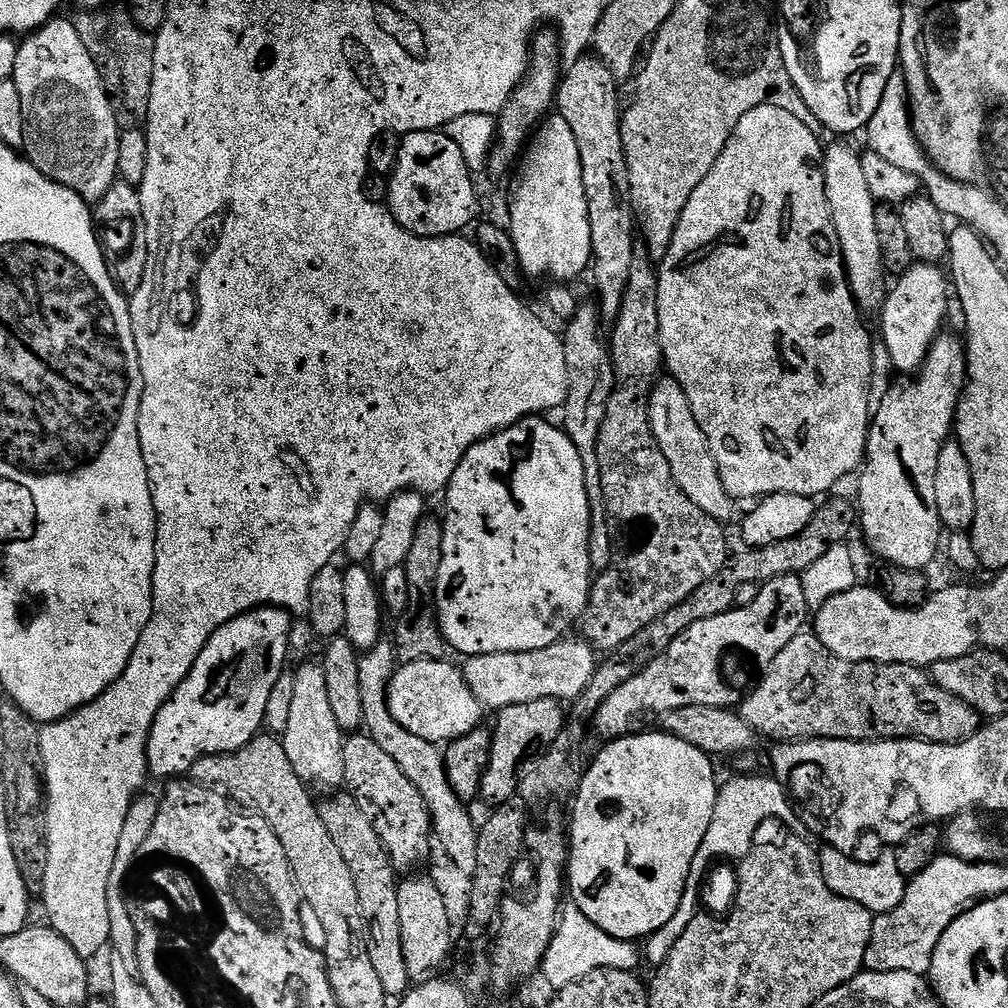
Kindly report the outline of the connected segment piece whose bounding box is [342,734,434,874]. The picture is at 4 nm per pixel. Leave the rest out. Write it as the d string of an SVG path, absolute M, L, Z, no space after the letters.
M352 734L345 739L342 762L347 795L352 796L362 814L370 818L397 873L408 874L416 870L411 868L418 867L434 848L432 819L418 788L402 774L394 758L366 734Z

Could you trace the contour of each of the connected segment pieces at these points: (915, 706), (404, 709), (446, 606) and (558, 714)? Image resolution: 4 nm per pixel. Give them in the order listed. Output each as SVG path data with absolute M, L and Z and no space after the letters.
M811 631L799 632L774 658L772 665L761 675L758 683L745 695L744 701L738 705L738 714L751 726L753 733L769 736L772 742L795 742L797 740L925 740L931 744L956 744L960 740L970 738L982 727L982 717L966 702L954 698L954 694L946 694L942 686L932 681L931 675L923 668L915 668L909 664L875 664L874 662L850 662L846 658L838 658Z
M442 659L400 664L388 684L388 706L394 722L437 746L470 734L481 727L483 720L480 719L486 715L484 705L474 698L463 671L448 663Z
M528 416L519 420L514 426L504 428L494 436L478 441L458 462L458 470L454 470L454 478L450 478L443 493L444 537L442 538L442 570L438 570L436 583L436 619L440 621L440 629L445 642L453 653L461 652L461 657L481 656L482 654L498 654L499 652L533 652L548 648L551 644L559 644L569 635L568 627L581 619L588 605L588 595L592 593L594 573L590 562L590 538L592 537L592 507L586 490L586 474L582 466L582 458L578 454L578 446L570 442L568 433L563 427L551 424L551 419L540 416Z
M535 700L501 708L497 716L500 717L496 720L492 735L492 753L480 783L479 795L481 801L485 800L491 806L503 806L517 799L520 783L530 765L544 755L558 734L562 734L566 723L566 708L558 700Z

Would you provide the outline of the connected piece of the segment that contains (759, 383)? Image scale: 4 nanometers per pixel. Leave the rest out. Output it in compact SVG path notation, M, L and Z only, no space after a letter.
M765 104L750 110L750 114L738 122L718 162L714 162L714 170L710 170L710 174L702 178L702 186L690 194L690 202L686 202L686 210L682 210L682 218L678 218L670 250L658 264L658 334L664 355L663 367L667 375L682 386L686 398L690 398L690 410L694 410L702 434L706 434L722 486L726 486L733 501L755 501L774 494L820 498L828 494L823 492L830 491L839 480L846 479L865 463L874 396L872 400L872 336L863 318L862 309L848 284L848 269L844 266L844 255L826 202L821 137L810 134L790 110L778 110L778 106Z

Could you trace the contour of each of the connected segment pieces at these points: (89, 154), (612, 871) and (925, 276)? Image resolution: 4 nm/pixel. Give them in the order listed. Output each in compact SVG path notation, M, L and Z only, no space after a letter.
M53 18L31 33L25 39L28 41L23 41L20 44L18 58L14 61L14 74L11 80L18 86L18 94L22 97L22 114L24 115L24 146L22 152L26 159L46 178L74 190L74 194L78 194L83 200L99 202L118 179L118 142L120 141L122 125L116 121L116 115L112 109L112 99L109 98L108 92L104 89L104 80L98 74L98 66L94 66L94 58L90 58L90 50L86 50L82 38L78 38L75 23L71 19L60 19Z
M641 730L631 736L621 736L613 739L596 756L596 761L587 765L584 777L580 783L580 788L575 794L572 804L572 828L570 824L570 847L568 850L568 862L566 865L566 888L570 893L571 903L598 930L606 930L619 940L630 940L633 942L643 941L652 936L656 931L661 930L679 908L682 902L683 892L686 890L687 880L690 878L690 866L694 866L694 854L698 854L698 846L702 846L702 838L706 838L706 830L710 830L710 818L714 818L714 806L716 805L716 768L713 757L708 753L698 750L690 742L682 742L674 738L669 732L657 730L657 732L647 732Z
M913 263L884 297L884 306L878 314L880 336L889 362L900 372L919 373L933 342L941 335L943 328L940 327L948 312L948 296L950 300L950 280L939 270L935 264Z

